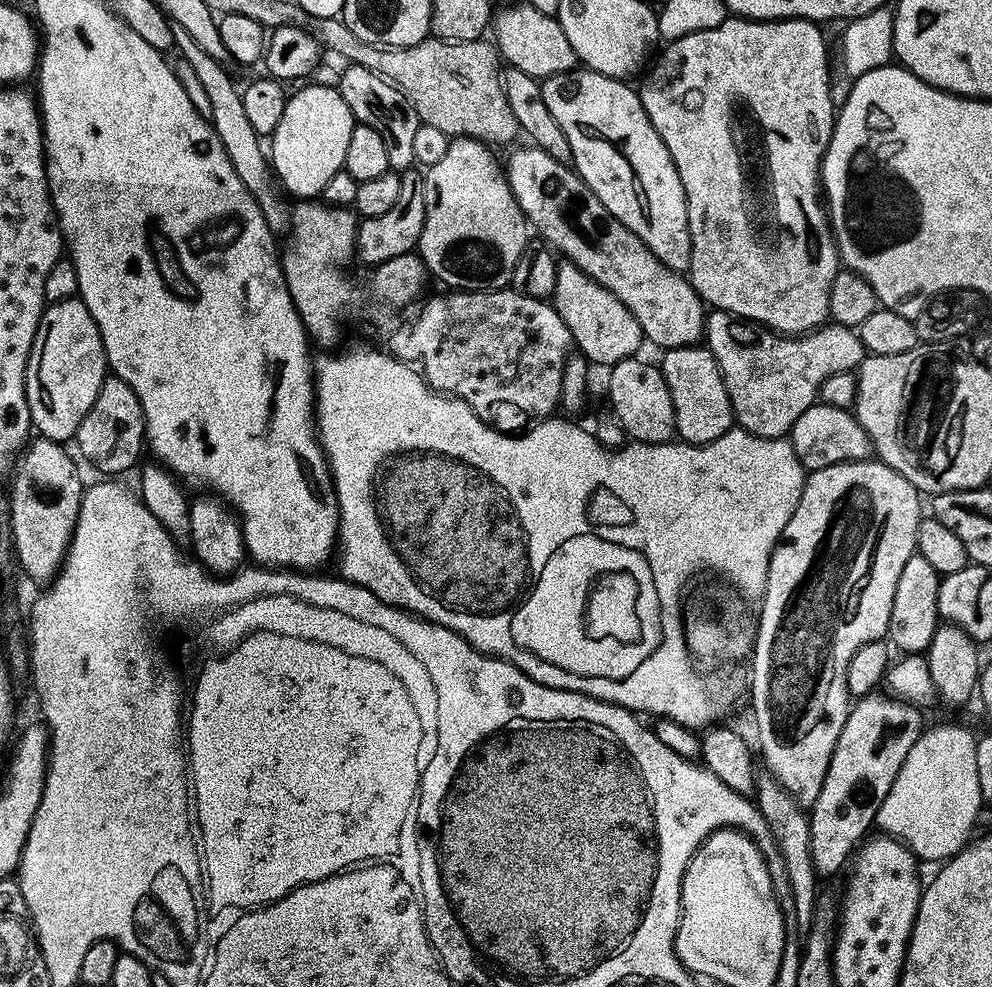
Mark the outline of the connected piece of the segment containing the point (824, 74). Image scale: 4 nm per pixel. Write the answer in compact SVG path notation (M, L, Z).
M725 18L721 24L710 30L698 30L694 34L686 34L682 38L671 41L668 49L656 60L652 73L644 80L644 85L639 85L638 91L640 101L662 142L666 142L666 150L670 150L670 158L674 158L674 166L678 170L678 178L682 178L682 186L686 190L686 206L688 207L688 225L690 226L690 242L692 243L692 263L690 265L690 283L692 288L700 295L705 305L713 309L729 312L734 317L749 322L755 322L765 329L776 334L804 334L809 330L816 330L829 319L830 313L830 290L834 286L836 273L841 271L842 256L838 251L838 240L834 235L830 223L830 217L822 203L822 165L824 163L824 151L828 149L828 143L832 137L832 126L834 123L834 108L832 112L832 76L828 73L828 40L819 23L814 20L749 20L747 18Z

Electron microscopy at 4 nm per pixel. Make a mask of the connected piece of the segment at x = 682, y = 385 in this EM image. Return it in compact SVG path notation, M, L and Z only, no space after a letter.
M688 344L685 348L669 348L663 356L664 361L659 361L658 367L664 373L670 398L674 402L679 439L686 444L708 444L722 434L732 431L732 403L720 367L712 357L712 351L707 346Z

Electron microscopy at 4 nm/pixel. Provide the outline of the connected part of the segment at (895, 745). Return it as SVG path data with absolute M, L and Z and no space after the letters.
M891 694L880 695L859 697L849 707L846 726L842 726L842 734L838 734L838 746L834 746L822 791L810 809L810 854L812 864L821 877L832 875L840 867L843 869L861 841L869 835L886 794L890 794L890 786L894 786L894 778L898 778L898 770L902 770L902 762L906 762L906 754L910 754L910 746L918 742L926 724L920 717L921 709L917 705L898 700Z

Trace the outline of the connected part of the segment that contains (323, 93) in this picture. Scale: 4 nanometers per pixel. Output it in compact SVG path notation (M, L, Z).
M305 83L303 86L300 86L300 87L305 86L305 88L298 89L296 93L293 91L291 93L291 95L289 95L288 101L286 102L286 110L282 110L282 122L278 122L278 126L272 131L272 135L270 137L270 143L272 143L272 148L271 148L271 144L270 144L270 167L274 173L275 179L278 181L279 187L281 189L283 189L283 191L285 193L287 193L286 191L288 191L289 194L292 196L300 196L300 197L296 197L296 198L319 197L321 195L321 193L323 193L324 187L326 186L326 182L330 182L330 178L334 178L334 174L338 174L339 172L341 172L341 170L344 167L344 163L346 162L346 149L348 149L348 147L350 147L350 134L354 130L354 126L357 124L356 119L354 118L354 114L350 110L350 106L346 106L346 98L342 98L342 94L340 93L339 87L332 85L332 88L331 88L331 86L328 84L308 84L308 85L307 84L308 83Z

